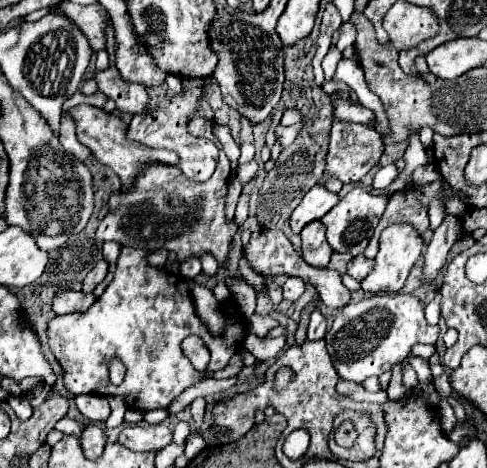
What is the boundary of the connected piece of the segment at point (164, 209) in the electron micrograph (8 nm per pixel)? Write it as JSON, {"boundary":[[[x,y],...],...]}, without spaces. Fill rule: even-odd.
{"boundary":[[[220,148],[220,160],[216,172],[206,182],[192,182],[178,172],[178,168],[168,164],[150,164],[138,180],[134,180],[134,188],[126,192],[118,190],[110,194],[108,200],[108,214],[102,218],[96,238],[106,242],[114,240],[122,246],[132,248],[146,248],[158,250],[166,248],[174,252],[179,264],[190,254],[200,256],[202,252],[210,252],[216,256],[220,264],[228,258],[228,246],[234,234],[238,232],[236,220],[226,218],[224,200],[228,192],[228,178],[230,178],[230,162]],[[168,196],[182,196],[180,206],[172,206],[166,198]]]}

